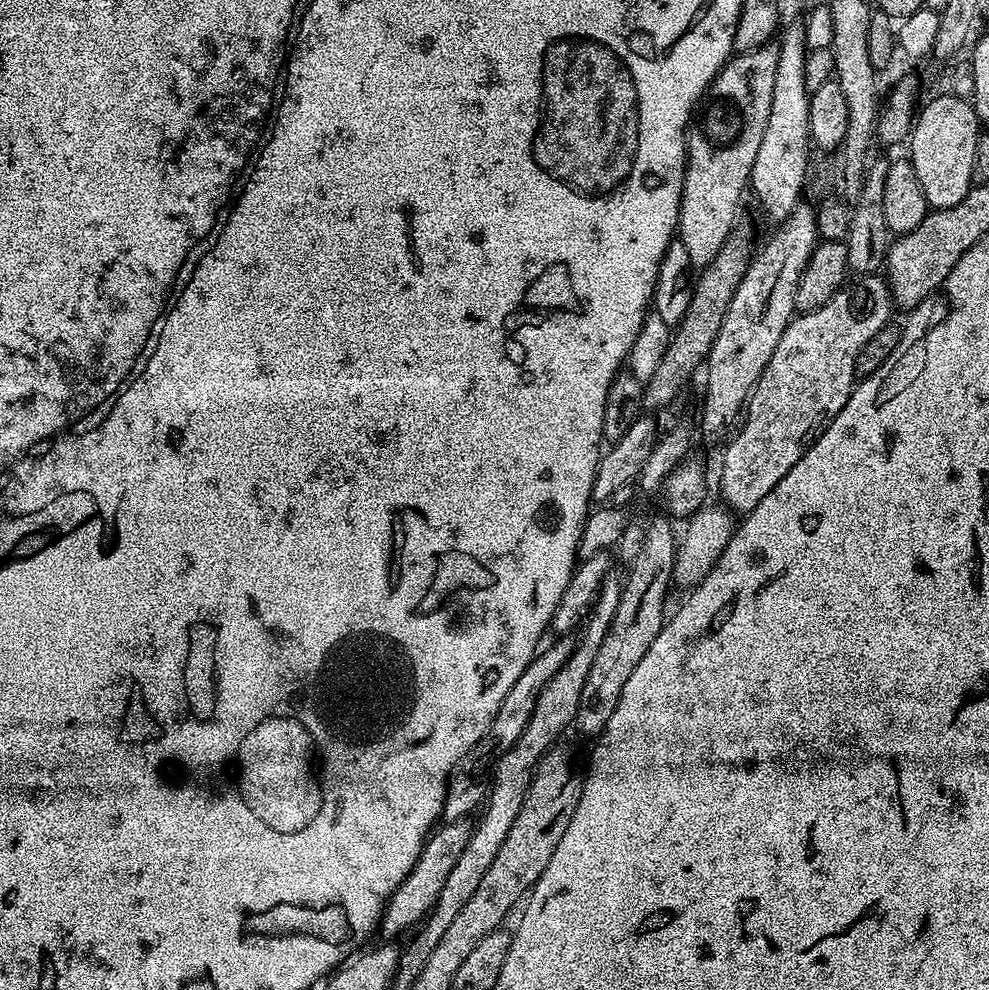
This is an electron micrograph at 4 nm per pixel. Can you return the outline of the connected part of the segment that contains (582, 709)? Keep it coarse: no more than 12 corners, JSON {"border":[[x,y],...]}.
{"border":[[654,521],[586,676],[574,728],[599,736],[664,629],[678,536]]}

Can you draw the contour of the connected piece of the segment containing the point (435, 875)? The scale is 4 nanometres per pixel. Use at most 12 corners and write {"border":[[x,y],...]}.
{"border":[[443,823],[394,889],[378,928],[407,933],[427,916],[473,825]]}

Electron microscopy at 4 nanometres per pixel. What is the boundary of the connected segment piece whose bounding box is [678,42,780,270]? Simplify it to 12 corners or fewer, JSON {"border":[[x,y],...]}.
{"border":[[779,47],[733,55],[687,129],[678,239],[693,269],[737,227]]}

